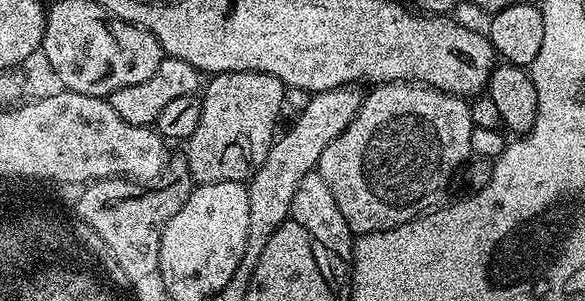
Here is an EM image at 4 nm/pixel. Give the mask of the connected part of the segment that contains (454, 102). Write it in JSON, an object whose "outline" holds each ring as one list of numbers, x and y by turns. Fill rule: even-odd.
{"outline":[[394,82,392,84,378,84,372,89,373,93,366,95,361,102,359,114,327,150,319,158,316,171,327,182,327,187,331,189,331,195,335,197,335,206,339,206,339,211,343,213,343,218,347,218,347,226,354,234,364,234,366,232,382,232,388,228,394,228,400,224,406,224,408,220,414,220,434,208,442,207,446,203,445,195,449,192,449,179,453,176,453,171,460,169,471,156,471,134,473,133,473,123,471,122,470,101,468,99,452,96,446,92,441,92,437,88,427,88,423,84,412,82]]}

